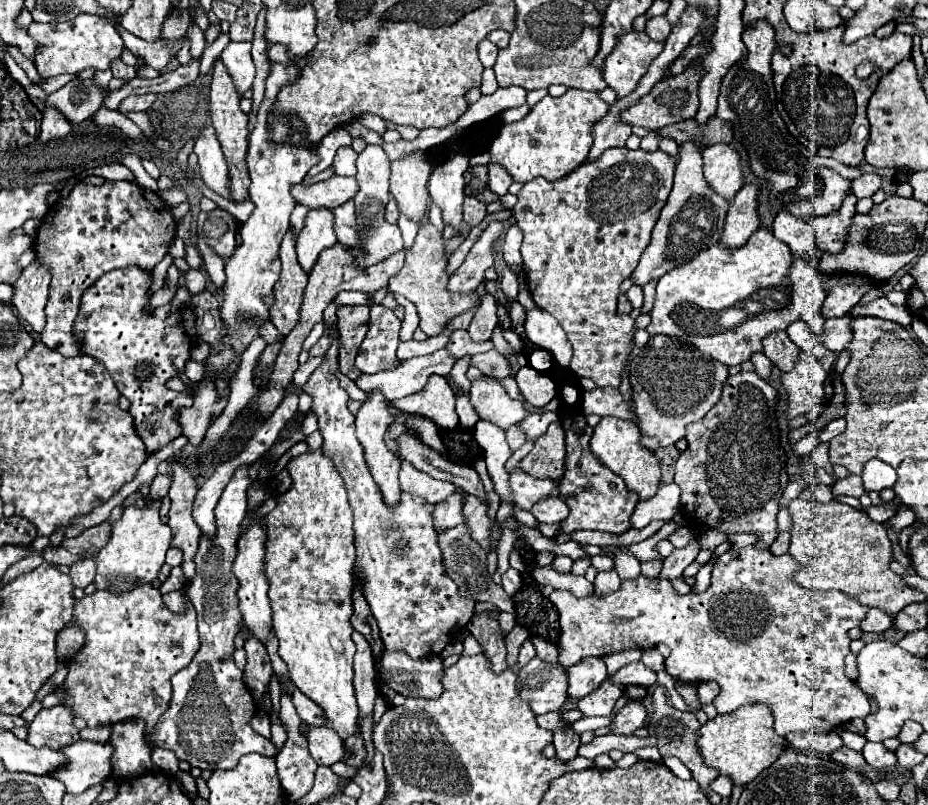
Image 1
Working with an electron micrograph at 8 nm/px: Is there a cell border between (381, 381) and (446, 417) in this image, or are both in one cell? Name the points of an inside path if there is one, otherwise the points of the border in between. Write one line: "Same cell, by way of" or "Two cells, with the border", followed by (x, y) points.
Two cells, with the border (389, 402), (421, 392), (421, 390), (425, 389), (429, 378), (434, 375), (447, 378)

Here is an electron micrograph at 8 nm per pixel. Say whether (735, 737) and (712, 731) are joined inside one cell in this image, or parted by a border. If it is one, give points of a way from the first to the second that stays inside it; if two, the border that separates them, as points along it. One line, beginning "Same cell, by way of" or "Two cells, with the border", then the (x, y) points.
Same cell, by way of (715, 732)

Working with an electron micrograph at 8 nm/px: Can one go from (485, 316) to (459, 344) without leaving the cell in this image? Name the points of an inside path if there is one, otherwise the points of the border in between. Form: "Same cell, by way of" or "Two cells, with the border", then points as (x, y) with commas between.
Two cells, with the border (467, 330), (468, 334), (470, 335), (470, 338), (472, 338), (473, 341), (483, 340), (484, 342), (486, 342), (487, 340), (491, 340)

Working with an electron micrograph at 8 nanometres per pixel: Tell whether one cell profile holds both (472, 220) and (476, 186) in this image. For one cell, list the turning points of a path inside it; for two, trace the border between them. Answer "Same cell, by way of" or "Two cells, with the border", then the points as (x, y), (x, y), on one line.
Two cells, with the border (466, 195), (475, 196), (475, 198), (481, 199), (483, 202), (485, 202), (486, 205)

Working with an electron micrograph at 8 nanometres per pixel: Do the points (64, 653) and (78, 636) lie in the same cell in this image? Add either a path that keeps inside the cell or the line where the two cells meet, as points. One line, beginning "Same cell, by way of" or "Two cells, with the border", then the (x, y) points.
Same cell, by way of (67, 642)

